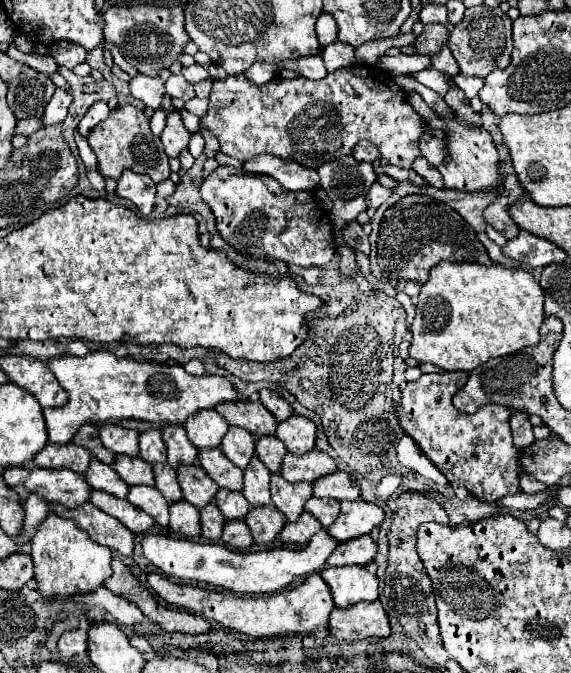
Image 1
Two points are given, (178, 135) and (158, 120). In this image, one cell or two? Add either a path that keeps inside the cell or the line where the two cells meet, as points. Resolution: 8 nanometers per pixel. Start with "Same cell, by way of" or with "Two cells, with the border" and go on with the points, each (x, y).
Two cells, with the border (159, 137), (159, 135), (161, 135), (161, 133), (164, 131), (168, 112)

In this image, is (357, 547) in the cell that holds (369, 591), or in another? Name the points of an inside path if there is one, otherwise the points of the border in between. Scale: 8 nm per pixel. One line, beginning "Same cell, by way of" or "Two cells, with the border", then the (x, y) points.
Two cells, with the border (327, 567), (342, 567), (351, 565), (366, 567)

